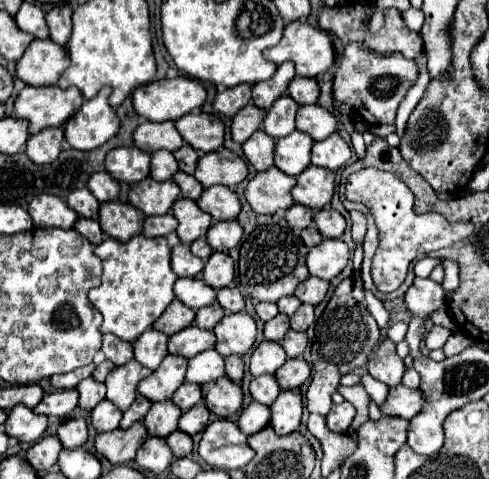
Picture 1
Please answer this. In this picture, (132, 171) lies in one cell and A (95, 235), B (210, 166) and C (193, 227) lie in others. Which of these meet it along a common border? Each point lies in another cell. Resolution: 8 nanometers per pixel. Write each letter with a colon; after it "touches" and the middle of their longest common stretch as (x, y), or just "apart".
A: apart
B: apart
C: apart

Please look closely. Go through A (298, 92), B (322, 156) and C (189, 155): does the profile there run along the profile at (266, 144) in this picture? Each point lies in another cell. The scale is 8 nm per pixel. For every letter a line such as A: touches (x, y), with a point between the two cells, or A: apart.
A: apart
B: apart
C: apart

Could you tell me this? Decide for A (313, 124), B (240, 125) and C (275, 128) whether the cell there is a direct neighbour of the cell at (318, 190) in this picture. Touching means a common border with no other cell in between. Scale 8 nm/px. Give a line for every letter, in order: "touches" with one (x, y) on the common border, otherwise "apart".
A: apart
B: apart
C: apart

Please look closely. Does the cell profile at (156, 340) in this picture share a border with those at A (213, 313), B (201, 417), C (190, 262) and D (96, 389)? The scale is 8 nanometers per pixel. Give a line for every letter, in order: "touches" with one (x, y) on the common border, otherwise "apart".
A: apart
B: apart
C: apart
D: apart

